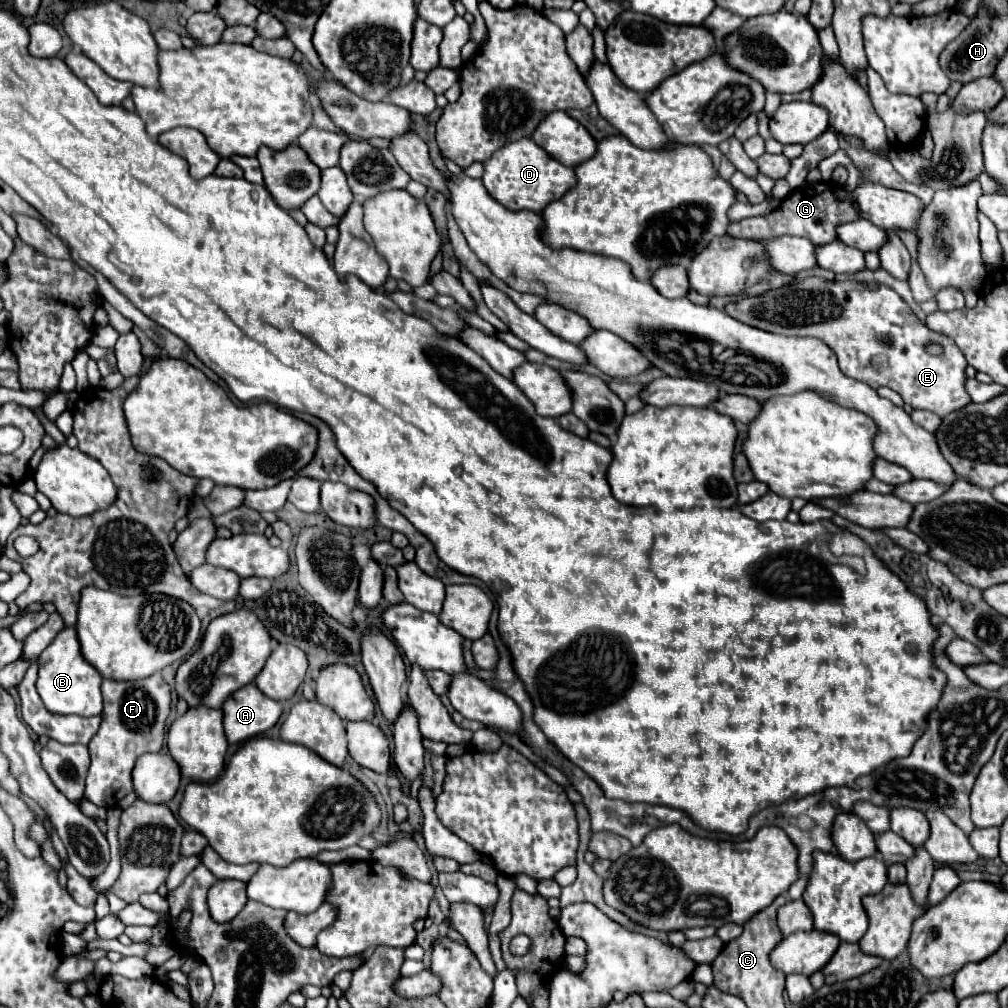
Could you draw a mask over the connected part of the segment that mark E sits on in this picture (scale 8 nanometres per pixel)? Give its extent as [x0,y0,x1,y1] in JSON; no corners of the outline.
[726,279,972,417]

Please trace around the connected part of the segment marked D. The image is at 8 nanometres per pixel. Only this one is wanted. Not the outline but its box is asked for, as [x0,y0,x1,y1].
[482,137,576,213]

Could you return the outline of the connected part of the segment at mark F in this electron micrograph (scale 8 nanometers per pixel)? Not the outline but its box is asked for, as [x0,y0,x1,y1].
[86,673,170,807]

